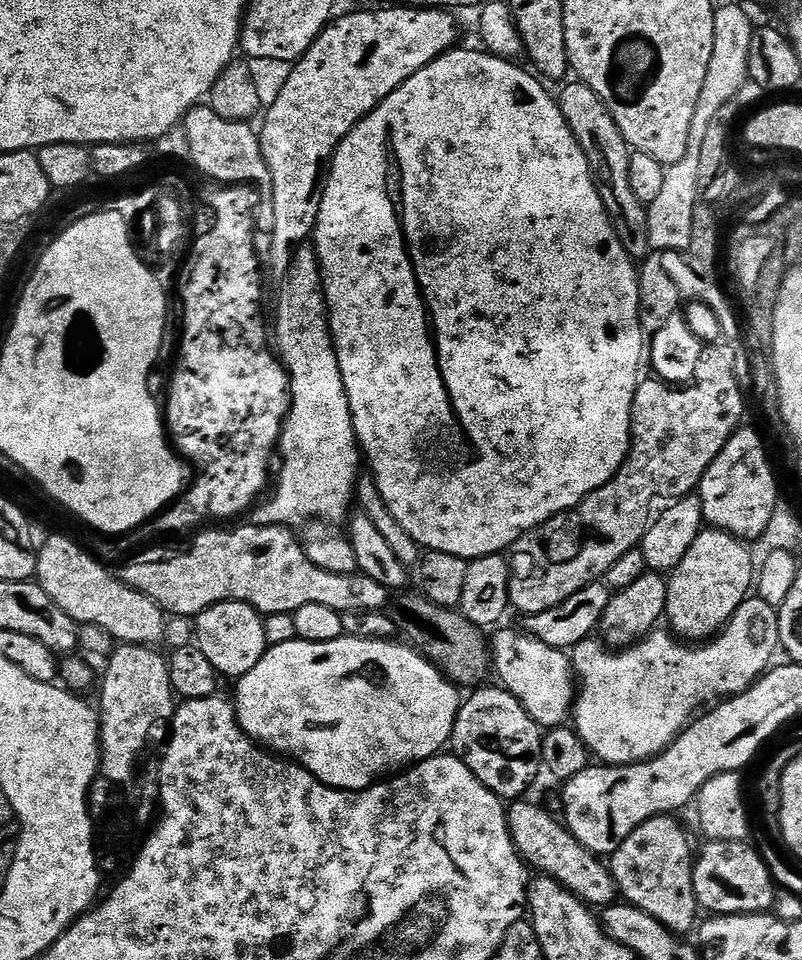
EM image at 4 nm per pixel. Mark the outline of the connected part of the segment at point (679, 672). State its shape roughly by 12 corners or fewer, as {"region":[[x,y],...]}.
{"region":[[749,597],[716,642],[654,630],[570,652],[573,723],[608,766],[660,755],[777,649]]}

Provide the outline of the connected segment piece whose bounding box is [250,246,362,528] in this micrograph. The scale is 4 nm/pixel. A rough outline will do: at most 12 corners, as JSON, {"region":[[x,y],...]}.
{"region":[[315,247],[276,308],[290,407],[258,528],[349,515],[362,472]]}

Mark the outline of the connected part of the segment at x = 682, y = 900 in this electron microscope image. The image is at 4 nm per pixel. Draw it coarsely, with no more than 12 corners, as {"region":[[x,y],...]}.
{"region":[[669,814],[611,853],[619,895],[691,930],[694,848]]}

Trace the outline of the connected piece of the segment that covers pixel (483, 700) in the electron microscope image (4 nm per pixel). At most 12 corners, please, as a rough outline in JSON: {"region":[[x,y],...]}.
{"region":[[475,689],[451,751],[512,802],[541,775],[542,729],[504,689]]}

